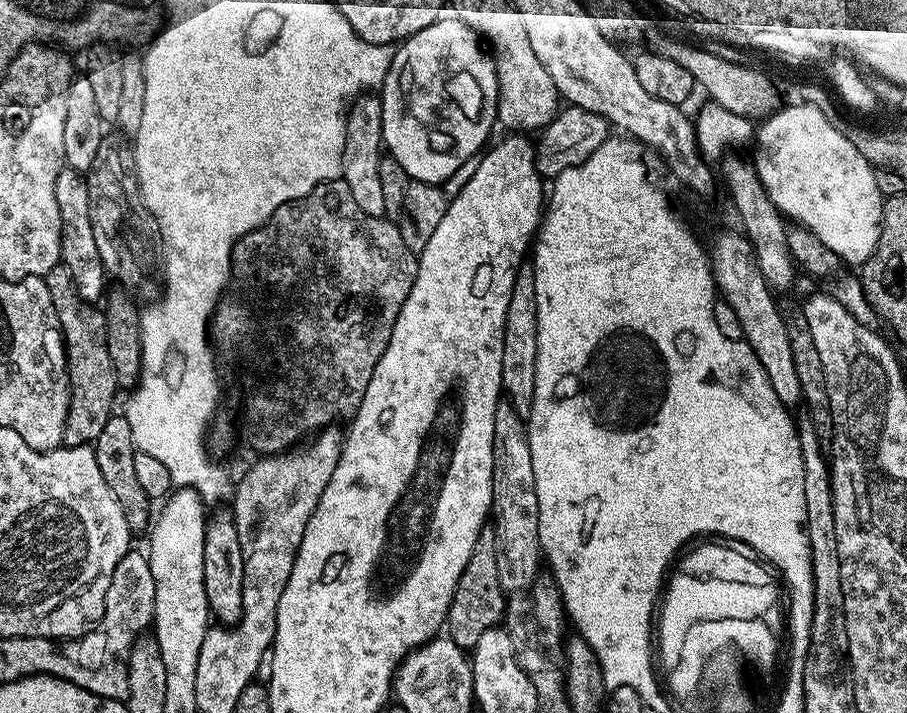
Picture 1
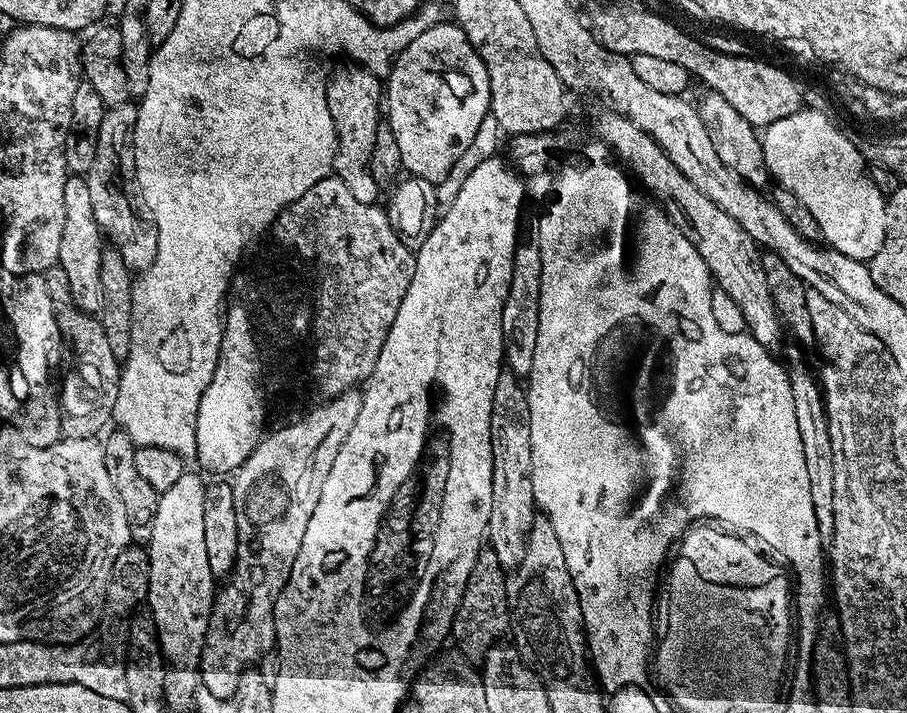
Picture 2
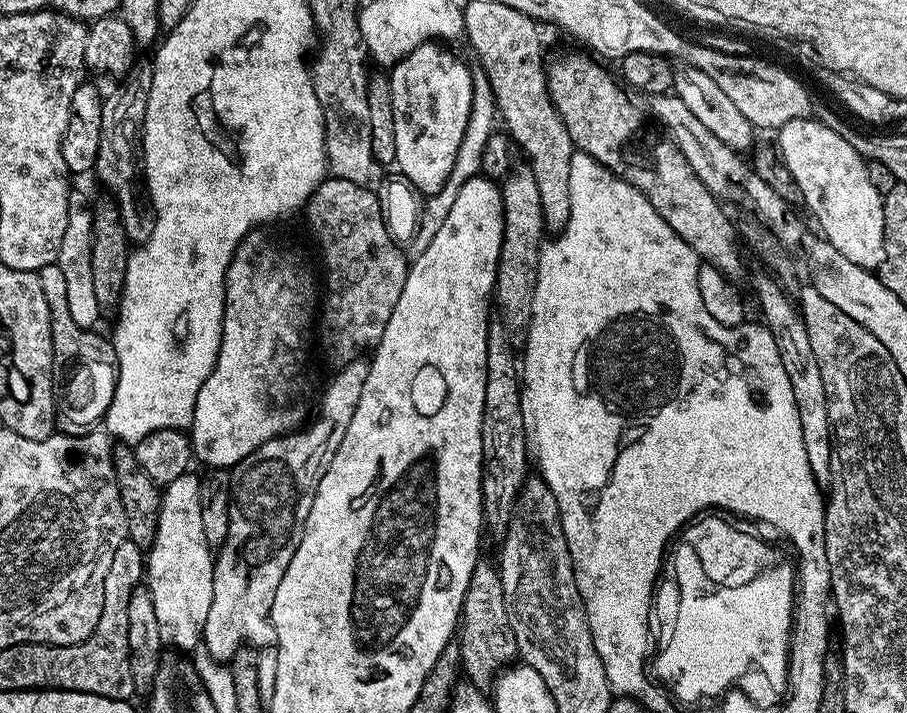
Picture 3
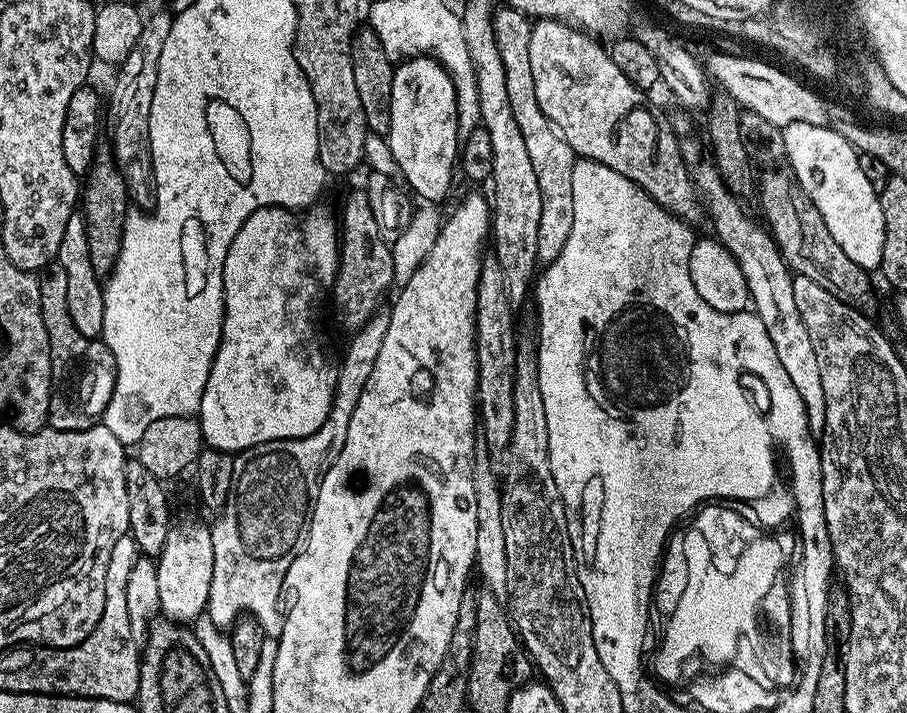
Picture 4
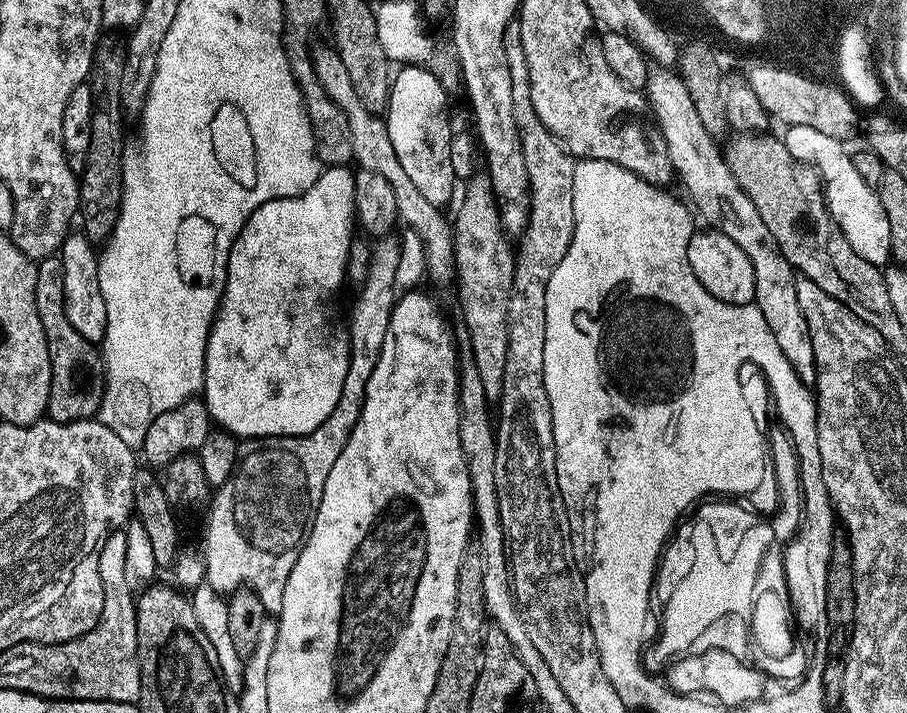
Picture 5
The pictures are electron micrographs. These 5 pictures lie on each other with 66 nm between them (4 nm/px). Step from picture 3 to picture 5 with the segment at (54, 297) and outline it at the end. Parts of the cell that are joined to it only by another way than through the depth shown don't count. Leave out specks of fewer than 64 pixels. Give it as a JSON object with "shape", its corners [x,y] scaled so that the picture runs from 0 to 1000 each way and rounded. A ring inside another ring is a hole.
{"shape":[[[65,358],[52,359],[40,370],[37,424],[42,424],[42,446],[46,446],[46,463],[51,468],[51,485],[55,491],[55,558],[52,588],[60,592],[82,592],[103,588],[110,576],[115,557],[115,502],[111,489],[99,481],[73,446],[73,424],[68,407],[68,379]]]}

